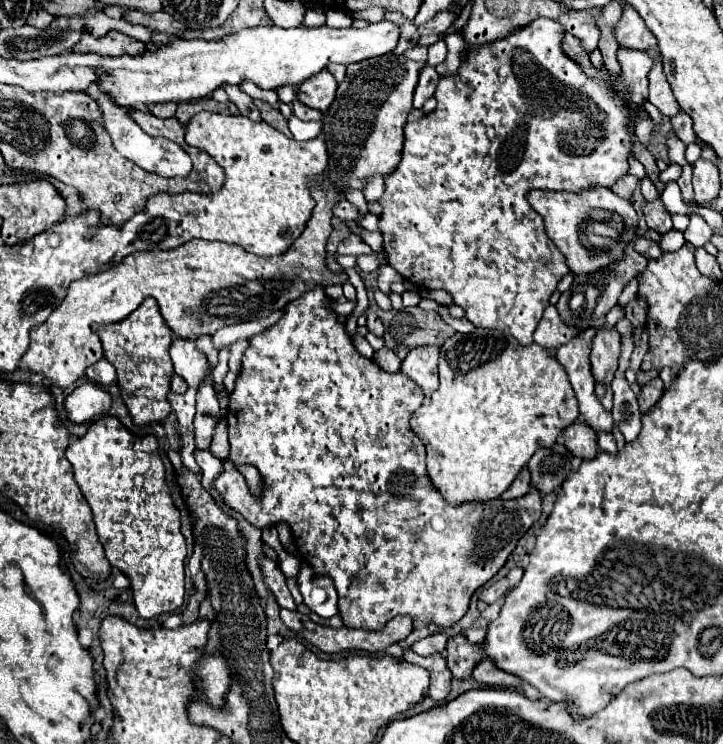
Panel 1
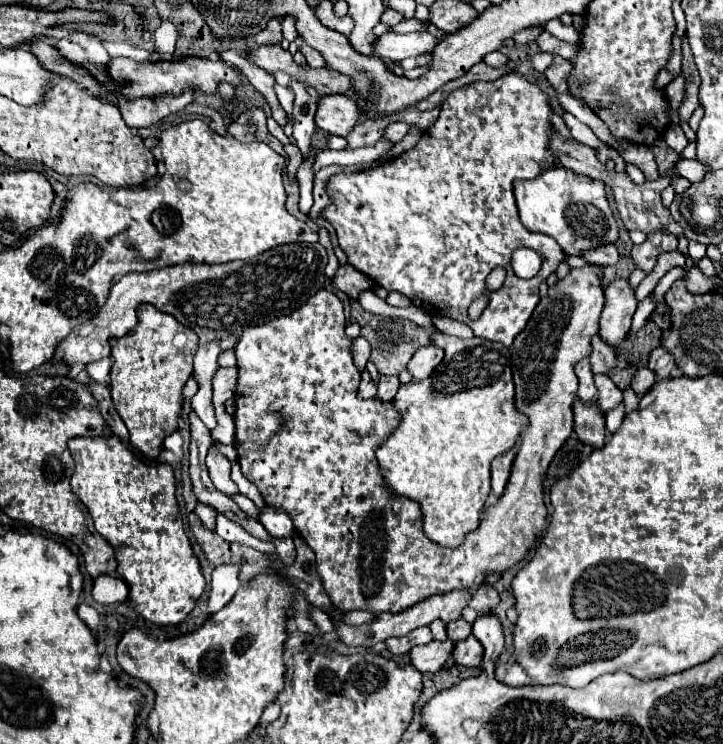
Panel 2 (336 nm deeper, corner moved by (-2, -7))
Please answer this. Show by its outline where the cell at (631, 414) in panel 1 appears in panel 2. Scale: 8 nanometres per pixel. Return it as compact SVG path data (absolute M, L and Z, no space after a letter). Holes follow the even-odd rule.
M651 293L651 295L647 295L643 301L639 301L637 311L635 311L635 315L633 315L631 333L637 333L637 331L645 325L645 321L651 317L651 313L653 313L653 309L655 309L655 307L657 307L657 303L655 303L655 299L653 299L653 293Z

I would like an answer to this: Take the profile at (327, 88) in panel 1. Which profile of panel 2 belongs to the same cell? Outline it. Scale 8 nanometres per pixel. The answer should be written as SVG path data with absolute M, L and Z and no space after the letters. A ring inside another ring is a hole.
M325 95L319 101L315 123L319 129L347 137L361 117L361 109L349 95Z

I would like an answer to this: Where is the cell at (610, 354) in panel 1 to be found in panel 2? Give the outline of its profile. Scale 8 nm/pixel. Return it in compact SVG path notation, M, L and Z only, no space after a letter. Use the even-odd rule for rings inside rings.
M615 279L605 289L605 307L601 313L599 335L613 347L617 347L629 333L635 307L635 291L627 279Z

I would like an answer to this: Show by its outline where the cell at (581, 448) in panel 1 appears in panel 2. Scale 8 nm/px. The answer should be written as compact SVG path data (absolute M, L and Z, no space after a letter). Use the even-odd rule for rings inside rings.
M579 399L573 401L573 415L575 415L575 433L583 443L593 447L601 447L605 443L605 417L595 403L581 403Z

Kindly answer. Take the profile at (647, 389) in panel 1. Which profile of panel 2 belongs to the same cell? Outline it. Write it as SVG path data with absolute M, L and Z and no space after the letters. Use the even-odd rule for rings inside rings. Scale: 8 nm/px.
M639 367L633 381L631 381L631 387L637 393L637 397L643 397L653 387L653 383L655 383L653 371L649 367Z

